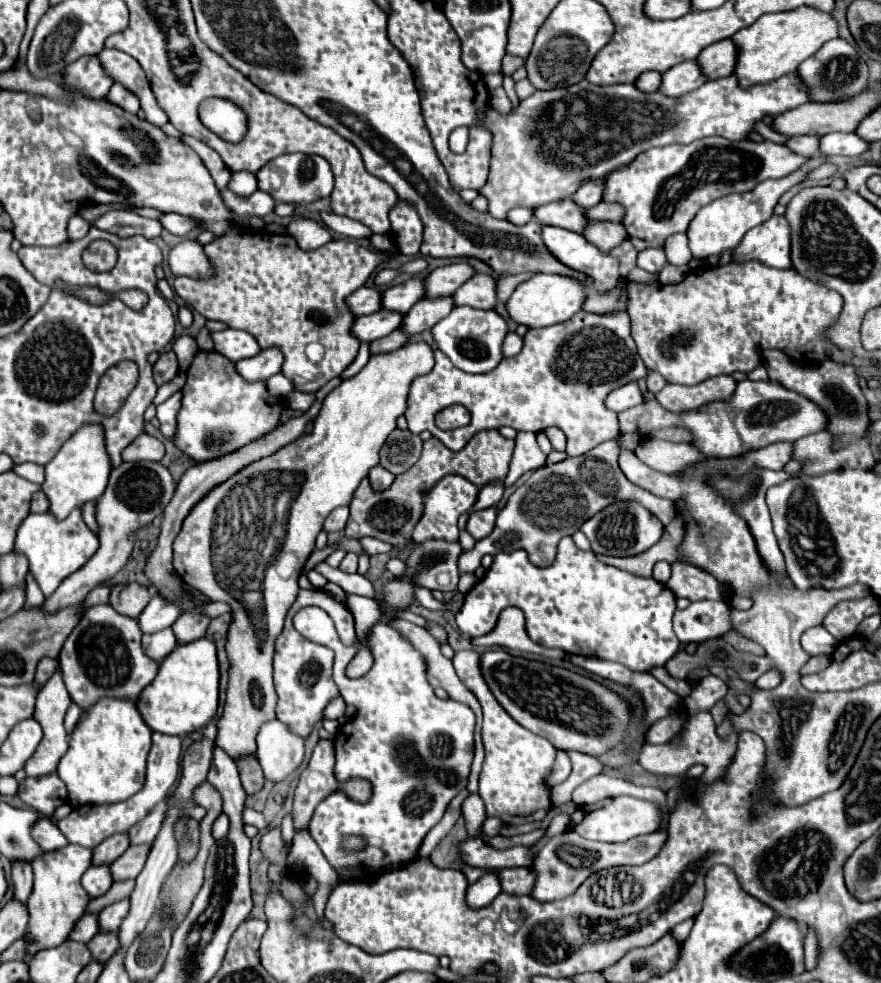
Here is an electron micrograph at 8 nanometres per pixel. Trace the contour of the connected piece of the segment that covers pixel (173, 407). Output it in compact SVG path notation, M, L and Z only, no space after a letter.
M181 391L173 393L165 403L161 403L161 405L157 407L157 419L159 419L159 423L161 423L159 429L161 429L161 433L163 433L167 439L171 439L173 433L175 433L175 427L177 427L175 415L177 415L179 407L181 407Z

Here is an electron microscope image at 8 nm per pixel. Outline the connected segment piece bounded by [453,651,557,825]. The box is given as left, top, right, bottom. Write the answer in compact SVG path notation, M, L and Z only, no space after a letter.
M459 651L453 657L453 667L459 679L477 695L483 709L483 745L485 745L485 761L483 771L479 775L479 795L489 811L489 817L499 817L505 825L517 825L517 817L525 817L529 821L541 819L543 813L549 811L551 787L549 787L549 771L553 771L557 750L545 737L531 733L513 721L507 711L497 703L479 671L479 655L473 651Z

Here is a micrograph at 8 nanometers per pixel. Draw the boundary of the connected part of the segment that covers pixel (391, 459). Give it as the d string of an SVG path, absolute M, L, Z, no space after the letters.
M395 429L381 447L381 465L393 471L393 475L399 475L413 463L417 463L417 459L421 457L421 449L423 441L419 435L413 435L407 429Z

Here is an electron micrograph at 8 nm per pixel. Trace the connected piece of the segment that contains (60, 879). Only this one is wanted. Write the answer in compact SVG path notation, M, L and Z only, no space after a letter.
M67 845L63 849L57 851L49 851L43 853L41 859L37 859L37 863L33 863L33 891L27 899L27 907L29 907L29 927L25 933L25 939L29 943L33 943L33 947L29 947L29 955L47 949L47 947L57 947L61 945L67 935L71 933L75 921L83 915L87 903L89 903L89 895L83 891L81 887L81 875L87 871L87 867L91 865L91 849L85 849L81 845Z

